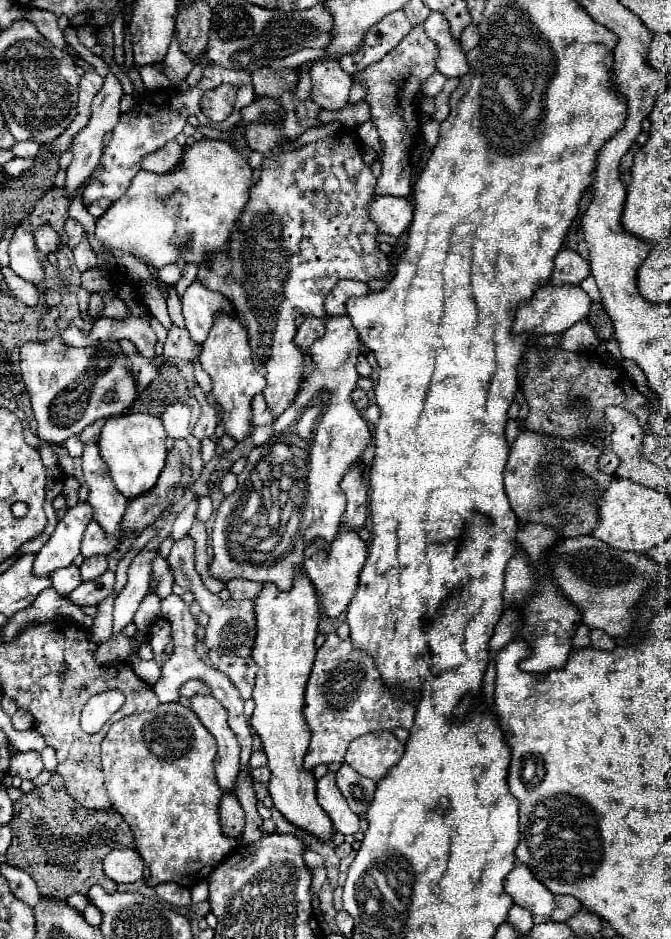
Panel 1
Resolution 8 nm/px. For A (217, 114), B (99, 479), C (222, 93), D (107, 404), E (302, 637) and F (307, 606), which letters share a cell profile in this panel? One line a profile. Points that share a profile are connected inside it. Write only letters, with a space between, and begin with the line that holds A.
A C
B
D
E F

